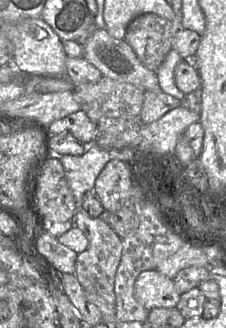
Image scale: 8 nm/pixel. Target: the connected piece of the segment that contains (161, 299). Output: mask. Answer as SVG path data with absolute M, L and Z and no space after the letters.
M148 270L139 274L134 285L134 295L148 311L153 308L176 308L180 300L173 278L156 270Z

